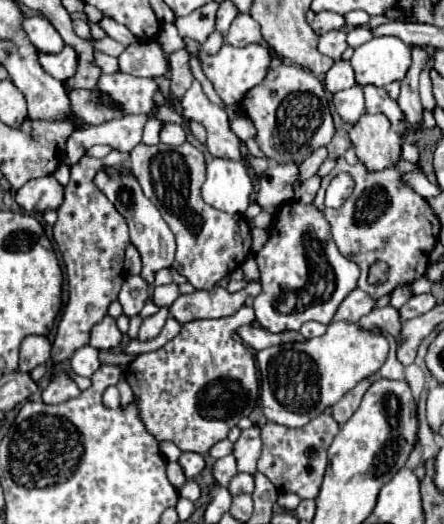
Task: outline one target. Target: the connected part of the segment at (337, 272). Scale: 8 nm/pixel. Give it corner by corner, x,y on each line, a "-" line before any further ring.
291,201
277,211
271,235
255,259
261,273
261,293
253,303
255,319
263,329
271,333
281,333
287,329
299,331
299,327
307,321
331,321
339,303
357,287
359,279
359,267
337,251
325,217
313,205
303,205
299,201

